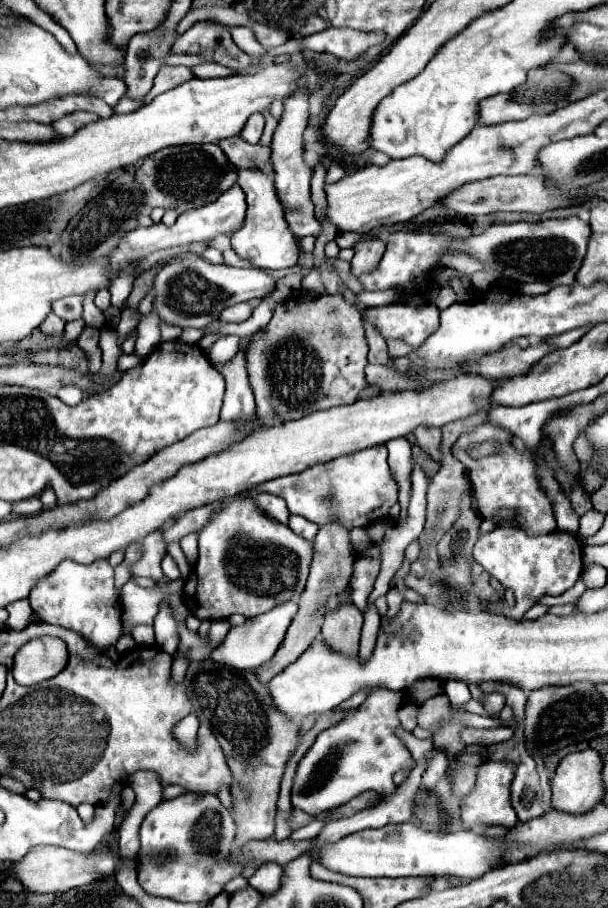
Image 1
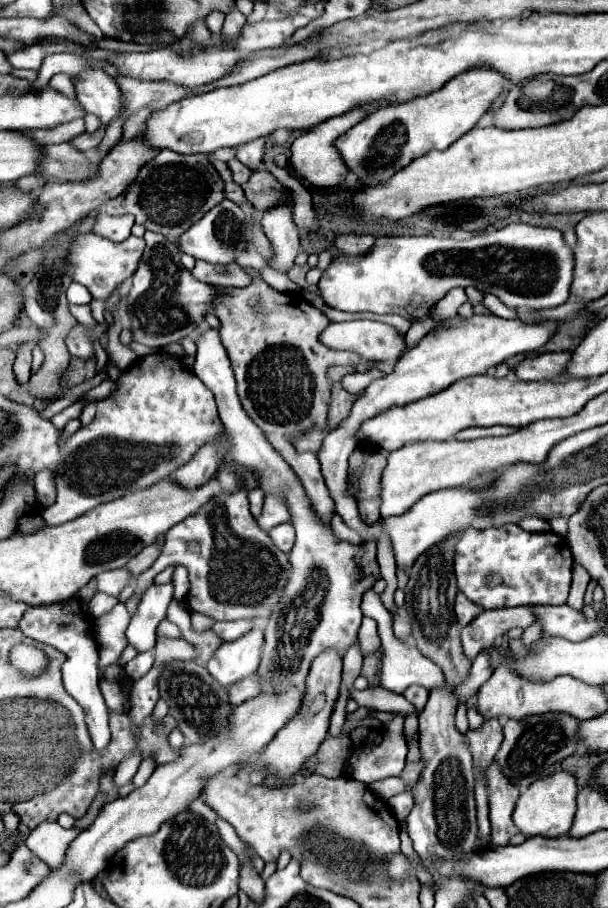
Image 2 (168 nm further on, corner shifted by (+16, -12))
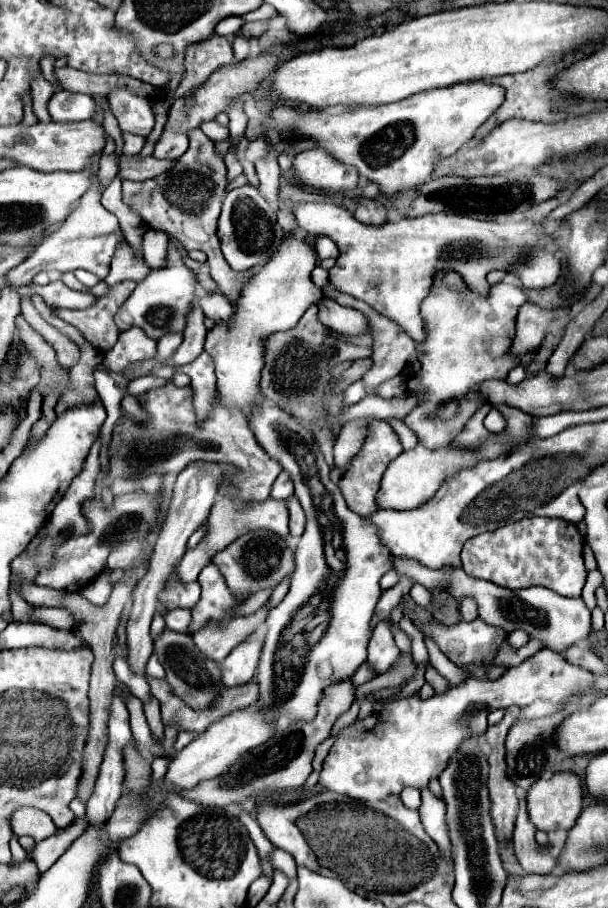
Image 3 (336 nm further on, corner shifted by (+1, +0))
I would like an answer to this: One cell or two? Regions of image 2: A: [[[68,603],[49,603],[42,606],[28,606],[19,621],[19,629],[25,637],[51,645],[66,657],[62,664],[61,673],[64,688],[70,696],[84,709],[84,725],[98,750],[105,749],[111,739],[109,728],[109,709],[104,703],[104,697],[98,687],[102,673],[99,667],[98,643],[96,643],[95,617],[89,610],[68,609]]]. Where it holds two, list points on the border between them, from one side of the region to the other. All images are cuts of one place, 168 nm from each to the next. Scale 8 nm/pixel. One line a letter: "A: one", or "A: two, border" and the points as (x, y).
A: one

